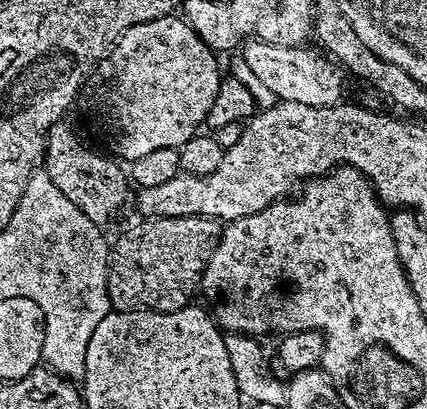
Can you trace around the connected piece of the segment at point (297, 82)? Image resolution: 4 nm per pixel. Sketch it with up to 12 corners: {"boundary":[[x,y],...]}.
{"boundary":[[250,38],[240,55],[277,101],[328,107],[343,69],[302,46]]}

